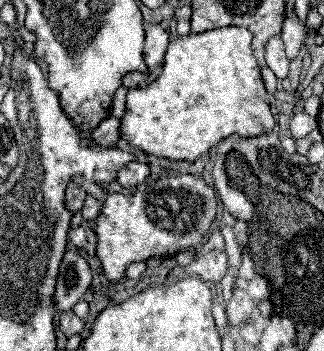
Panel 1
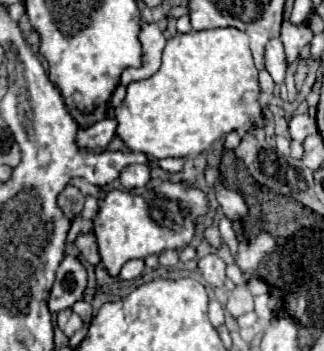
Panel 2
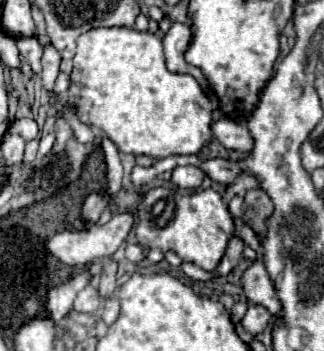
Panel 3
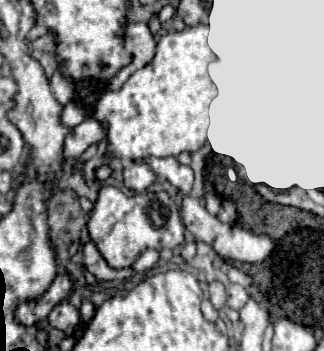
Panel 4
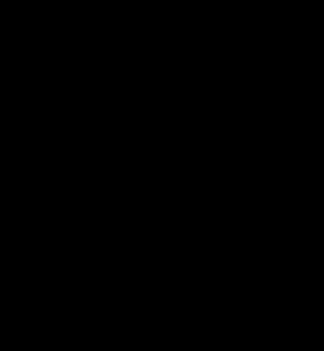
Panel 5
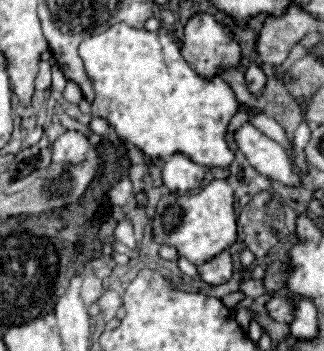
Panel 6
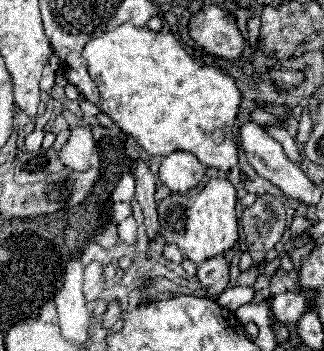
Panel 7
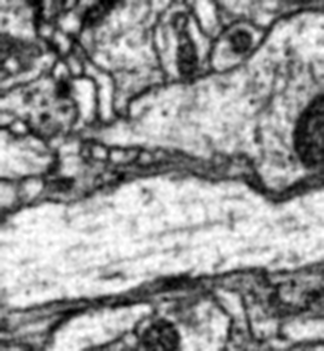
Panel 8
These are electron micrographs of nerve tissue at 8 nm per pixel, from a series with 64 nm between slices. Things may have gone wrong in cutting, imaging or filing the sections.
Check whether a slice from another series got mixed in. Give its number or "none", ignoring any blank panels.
8

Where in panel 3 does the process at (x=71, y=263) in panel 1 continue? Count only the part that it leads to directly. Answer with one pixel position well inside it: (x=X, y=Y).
(x=257, y=286)

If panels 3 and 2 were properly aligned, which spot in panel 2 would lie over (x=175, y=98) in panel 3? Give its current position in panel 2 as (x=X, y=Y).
(x=148, y=98)

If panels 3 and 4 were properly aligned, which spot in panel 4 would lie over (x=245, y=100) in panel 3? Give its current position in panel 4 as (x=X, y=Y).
(x=78, y=100)

